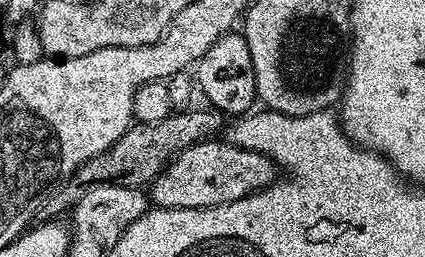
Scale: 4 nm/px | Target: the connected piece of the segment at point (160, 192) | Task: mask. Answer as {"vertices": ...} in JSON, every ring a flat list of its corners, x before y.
{"vertices":[[207,139,181,149,148,186,148,197,159,209,211,209,244,199,274,184,276,166,271,157,232,145,225,139]]}

